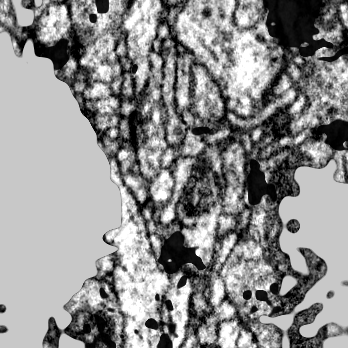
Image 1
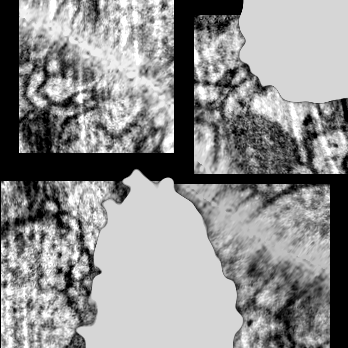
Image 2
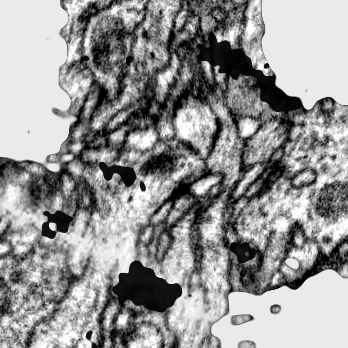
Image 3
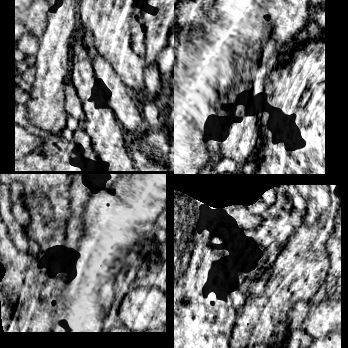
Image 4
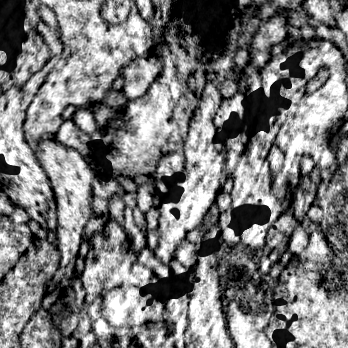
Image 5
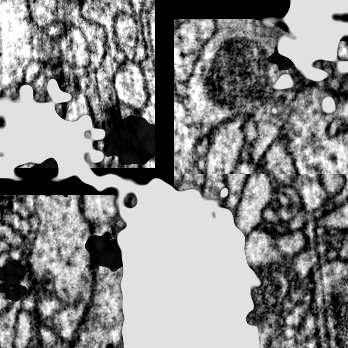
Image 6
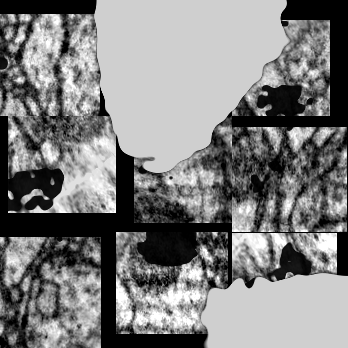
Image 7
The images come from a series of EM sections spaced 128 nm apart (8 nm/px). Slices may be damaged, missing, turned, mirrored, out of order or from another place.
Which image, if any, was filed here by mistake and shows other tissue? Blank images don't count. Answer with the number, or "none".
2

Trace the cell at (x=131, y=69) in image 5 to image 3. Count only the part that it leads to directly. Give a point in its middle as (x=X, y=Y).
(x=196, y=124)

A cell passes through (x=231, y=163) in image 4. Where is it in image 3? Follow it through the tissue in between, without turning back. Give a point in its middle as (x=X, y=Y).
(x=201, y=188)

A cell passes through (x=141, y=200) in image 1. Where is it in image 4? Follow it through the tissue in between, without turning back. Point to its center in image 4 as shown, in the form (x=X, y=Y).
(x=74, y=105)

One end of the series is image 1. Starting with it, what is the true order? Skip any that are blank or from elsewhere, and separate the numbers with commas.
1, 6, 7, 5, 4, 3

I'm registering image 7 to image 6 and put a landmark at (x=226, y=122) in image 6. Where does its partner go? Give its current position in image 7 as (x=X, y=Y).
(x=78, y=147)

